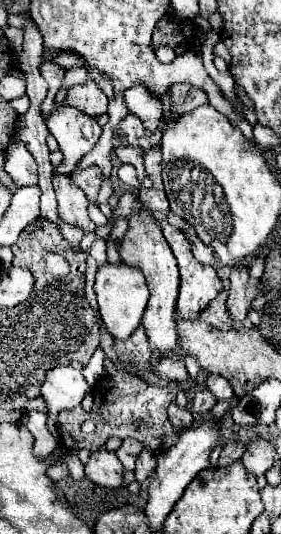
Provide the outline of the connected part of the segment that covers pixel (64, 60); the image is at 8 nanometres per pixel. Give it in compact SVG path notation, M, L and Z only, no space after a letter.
M65 51L58 52L58 56L56 56L56 60L54 60L54 62L66 70L85 66L85 60L82 57L78 56L77 54L75 55L74 53Z

